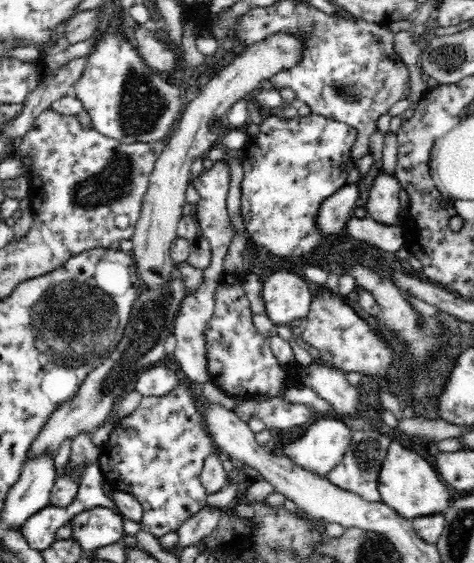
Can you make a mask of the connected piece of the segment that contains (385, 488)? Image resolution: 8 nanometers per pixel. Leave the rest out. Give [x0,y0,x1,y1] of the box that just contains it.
[377,441,452,519]

